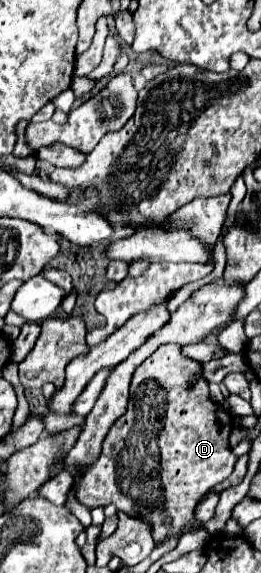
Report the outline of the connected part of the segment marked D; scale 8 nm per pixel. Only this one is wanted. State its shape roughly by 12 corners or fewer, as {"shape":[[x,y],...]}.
{"shape":[[177,344],[133,374],[75,496],[155,542],[231,476],[233,416]]}

